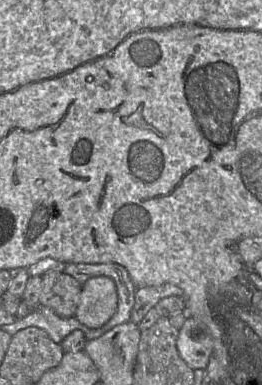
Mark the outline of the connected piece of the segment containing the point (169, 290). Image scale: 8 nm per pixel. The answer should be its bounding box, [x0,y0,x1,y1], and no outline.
[130,284,183,325]

